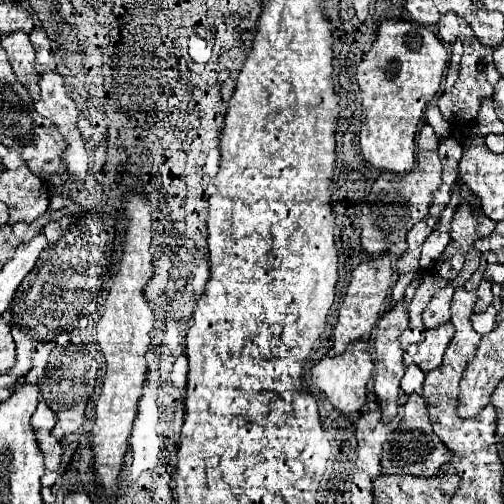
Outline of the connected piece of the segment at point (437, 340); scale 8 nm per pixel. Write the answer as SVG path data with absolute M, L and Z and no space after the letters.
M451 322L441 324L437 328L431 328L431 330L425 330L425 340L419 344L407 346L407 352L411 354L413 362L423 372L431 372L439 366L439 362L447 350L447 344L451 342L453 332L455 332L455 328Z

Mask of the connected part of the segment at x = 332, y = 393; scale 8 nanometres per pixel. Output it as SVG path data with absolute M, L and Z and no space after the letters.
M365 340L351 342L343 354L337 356L323 356L313 368L311 368L311 380L313 384L329 398L329 402L341 410L341 412L355 412L359 410L367 400L367 382L372 378L374 364L371 348Z

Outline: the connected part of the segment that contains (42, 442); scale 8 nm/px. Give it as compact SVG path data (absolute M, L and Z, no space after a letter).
M39 430L37 432L37 442L43 450L44 474L41 477L42 487L51 487L57 480L59 468L61 468L61 442L51 434L51 430Z

